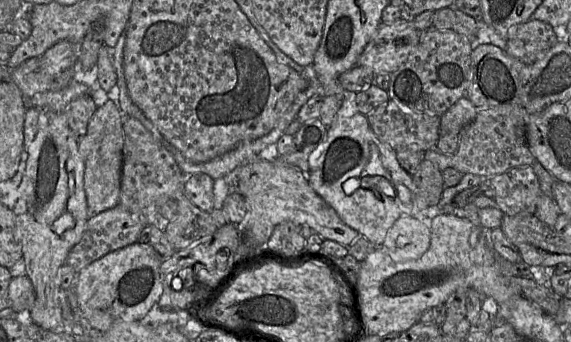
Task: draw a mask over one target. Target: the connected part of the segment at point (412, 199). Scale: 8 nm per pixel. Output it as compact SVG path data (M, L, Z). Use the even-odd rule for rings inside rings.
M357 113L351 117L336 117L335 121L328 127L325 140L310 154L308 160L310 170L307 174L307 177L310 186L337 212L341 220L346 225L356 230L360 235L364 236L375 246L381 246L388 230L400 217L411 216L422 221L428 221L429 223L429 221L435 215L440 213L437 205L432 207L428 206L425 198L422 196L422 193L420 193L417 187L415 186L412 180L412 175L407 173L397 161L396 151L394 151L387 144L379 140L379 138L372 131L368 123L367 117L364 114Z

